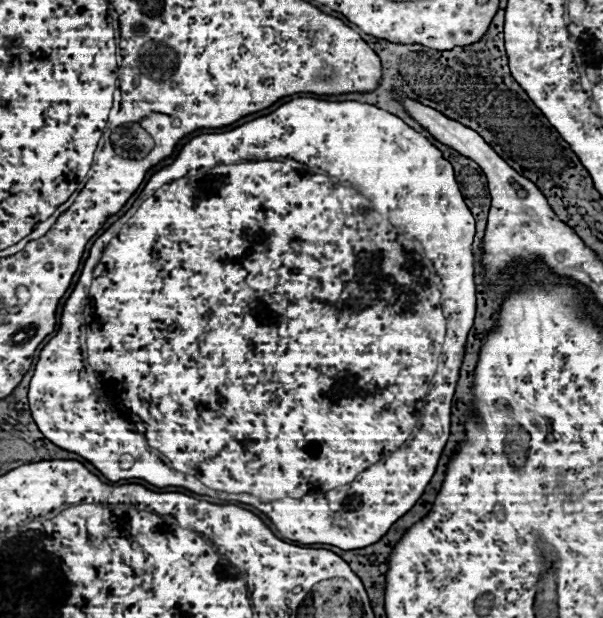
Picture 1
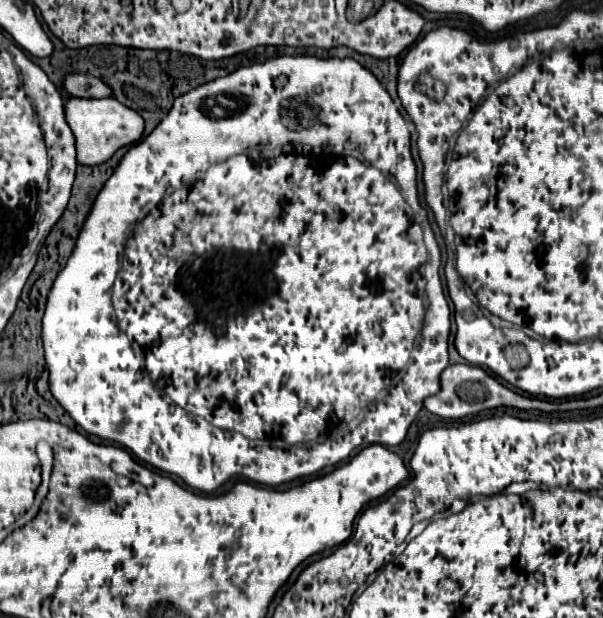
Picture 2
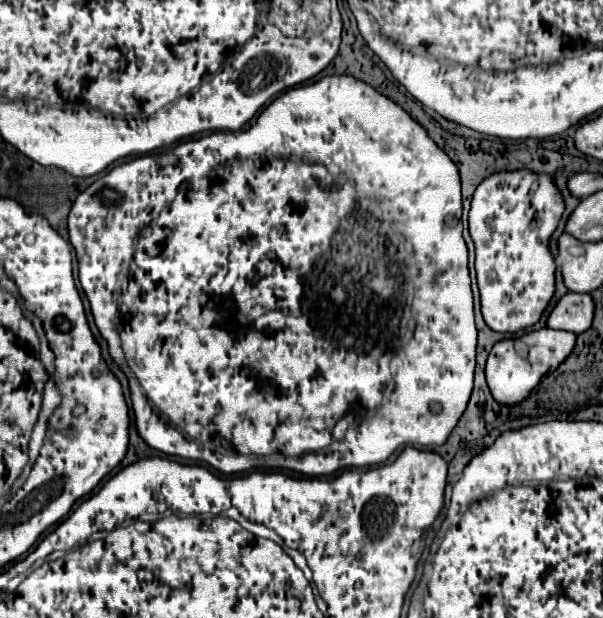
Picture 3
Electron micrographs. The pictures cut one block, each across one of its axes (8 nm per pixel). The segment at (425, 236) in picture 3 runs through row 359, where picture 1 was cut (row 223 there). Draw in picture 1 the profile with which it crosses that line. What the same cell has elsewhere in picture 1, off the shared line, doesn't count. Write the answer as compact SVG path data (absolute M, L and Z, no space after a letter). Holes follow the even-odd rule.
M296 98L282 104L272 114L246 122L238 128L194 136L182 146L180 154L172 164L152 174L152 178L148 180L148 184L144 186L142 194L136 198L132 208L92 244L80 280L62 308L60 328L56 336L50 338L48 344L42 348L40 358L36 362L34 376L30 380L28 390L32 418L38 430L50 442L54 442L62 450L80 454L112 482L136 478L138 476L136 468L140 468L142 480L158 488L182 486L196 494L250 504L260 512L264 512L278 528L278 532L293 543L332 544L342 550L356 550L356 548L370 546L378 542L388 532L388 528L400 516L404 516L424 494L430 478L434 476L440 452L444 450L444 444L448 440L450 402L460 376L466 338L474 326L474 316L476 316L476 282L474 282L474 252L472 252L474 234L476 234L476 222L458 188L452 164L426 136L422 136L420 132L404 124L398 116L380 110L372 104L362 104L354 100L330 102L330 100L316 100L316 98ZM278 158L290 158L304 166L296 168L290 160L276 162ZM336 180L350 182L352 188L340 186L336 184ZM426 258L432 262L434 272L440 278L438 288L428 278L432 268L426 262ZM442 314L446 318L446 336L444 342L438 342L436 316Z

